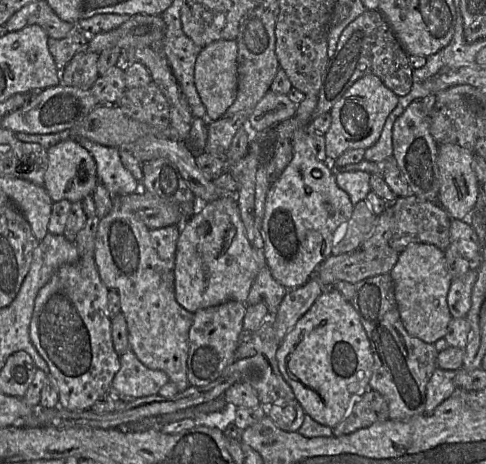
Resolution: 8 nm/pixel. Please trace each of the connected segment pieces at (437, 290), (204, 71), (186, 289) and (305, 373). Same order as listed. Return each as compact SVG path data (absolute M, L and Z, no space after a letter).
M409 244L399 253L389 274L393 281L400 318L407 332L432 344L444 338L452 319L447 303L452 278L446 267L444 251L433 244Z
M218 40L203 48L196 59L195 85L206 108L206 119L217 121L234 103L237 94L237 57L236 40Z
M236 196L200 203L198 211L181 225L175 260L175 298L187 311L195 313L228 301L246 303L258 272Z
M325 287L309 310L286 334L276 351L276 358L283 378L291 386L295 399L304 412L316 422L330 428L340 423L367 391L374 363L370 341L356 310L333 287Z

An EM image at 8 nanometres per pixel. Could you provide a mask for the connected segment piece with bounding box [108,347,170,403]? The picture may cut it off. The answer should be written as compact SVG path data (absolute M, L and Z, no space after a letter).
M130 347L119 359L120 369L108 392L118 399L128 403L137 398L158 395L160 389L170 382L165 372L146 367Z

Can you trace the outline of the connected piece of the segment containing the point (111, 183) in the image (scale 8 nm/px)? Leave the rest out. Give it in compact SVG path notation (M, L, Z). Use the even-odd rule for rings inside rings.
M72 129L65 131L91 153L97 165L98 180L112 197L137 193L141 186L123 166L119 148L103 146L86 138L78 137Z

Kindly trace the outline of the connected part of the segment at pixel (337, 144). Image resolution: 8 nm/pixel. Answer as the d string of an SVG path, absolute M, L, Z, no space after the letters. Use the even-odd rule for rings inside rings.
M373 74L358 79L329 112L332 122L325 133L326 155L337 159L351 149L367 149L374 145L390 113L396 108L399 96Z

